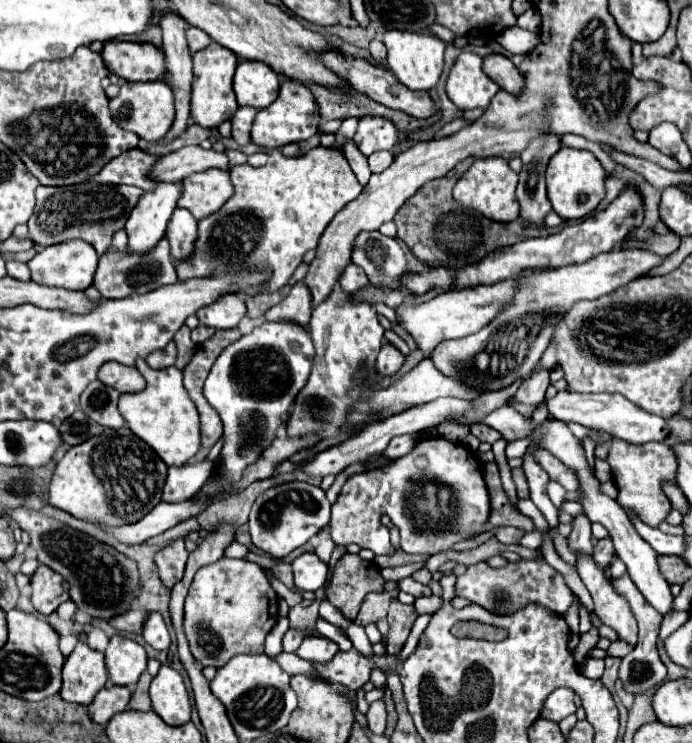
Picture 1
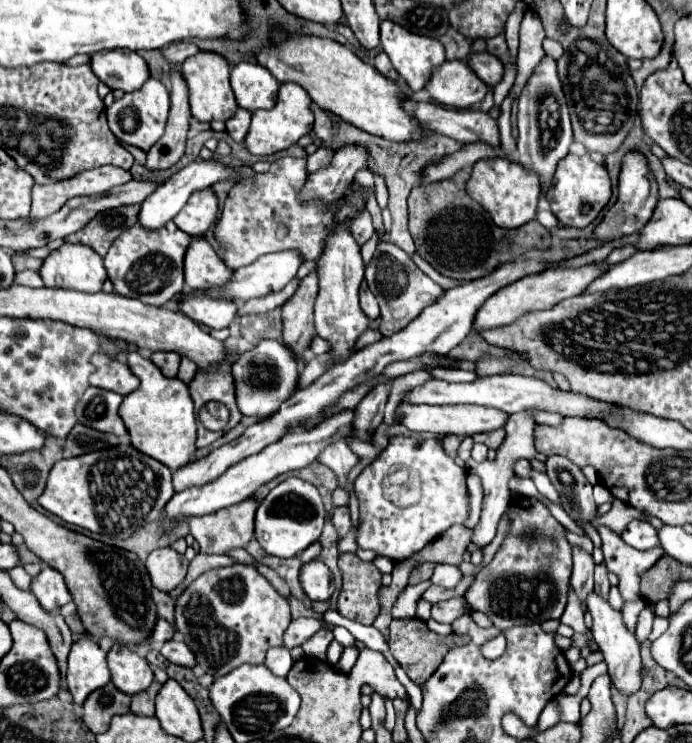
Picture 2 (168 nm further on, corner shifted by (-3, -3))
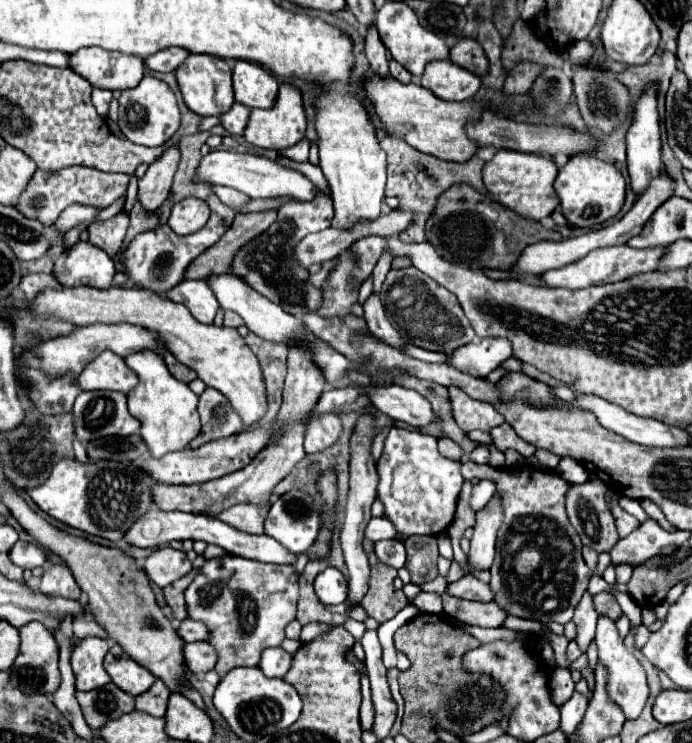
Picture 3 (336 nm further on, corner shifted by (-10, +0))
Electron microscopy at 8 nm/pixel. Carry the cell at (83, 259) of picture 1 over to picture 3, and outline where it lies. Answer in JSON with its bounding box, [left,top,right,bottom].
[53,241,115,289]

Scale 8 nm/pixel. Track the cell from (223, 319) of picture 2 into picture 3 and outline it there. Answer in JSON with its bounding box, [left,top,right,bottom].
[167,281,219,323]

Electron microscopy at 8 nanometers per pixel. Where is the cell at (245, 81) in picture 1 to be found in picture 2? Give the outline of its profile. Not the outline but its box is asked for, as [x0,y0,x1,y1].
[230,62,278,112]

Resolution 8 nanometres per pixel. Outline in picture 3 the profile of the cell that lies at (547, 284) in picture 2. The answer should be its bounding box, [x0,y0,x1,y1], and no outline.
[541,245,667,289]

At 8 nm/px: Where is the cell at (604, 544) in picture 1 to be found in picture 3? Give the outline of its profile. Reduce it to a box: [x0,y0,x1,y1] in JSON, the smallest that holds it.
[595,593,623,621]

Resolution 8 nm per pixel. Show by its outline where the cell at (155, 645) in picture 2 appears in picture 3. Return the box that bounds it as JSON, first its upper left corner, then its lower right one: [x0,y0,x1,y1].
[179,619,209,641]

